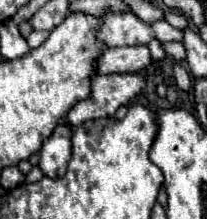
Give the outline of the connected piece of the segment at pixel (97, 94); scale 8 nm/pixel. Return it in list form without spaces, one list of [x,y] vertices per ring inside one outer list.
[[[95,75],[91,79],[91,93],[87,99],[81,99],[65,115],[65,123],[77,127],[85,121],[97,117],[113,117],[119,105],[129,105],[145,87],[141,75]]]

